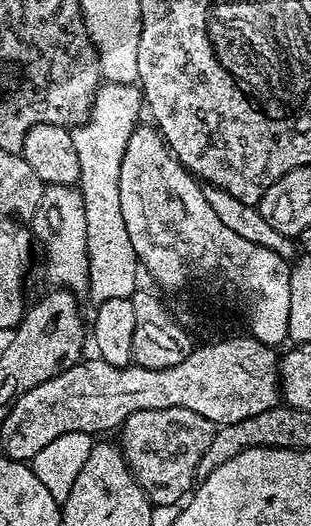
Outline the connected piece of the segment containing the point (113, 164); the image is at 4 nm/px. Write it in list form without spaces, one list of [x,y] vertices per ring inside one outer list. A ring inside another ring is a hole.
[[[134,83],[101,84],[94,94],[93,105],[85,123],[69,130],[75,146],[81,177],[78,188],[84,201],[84,219],[87,222],[89,255],[88,299],[93,306],[112,301],[113,298],[129,299],[139,288],[138,254],[131,246],[120,206],[120,164],[128,140],[139,126],[140,111],[144,100],[141,88]]]

